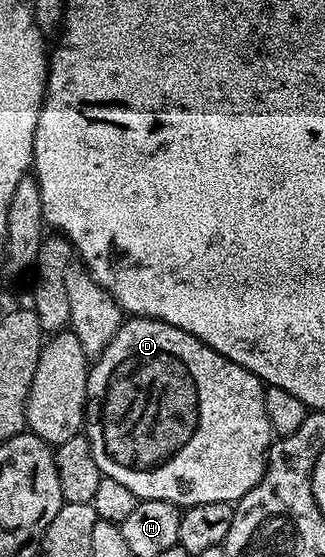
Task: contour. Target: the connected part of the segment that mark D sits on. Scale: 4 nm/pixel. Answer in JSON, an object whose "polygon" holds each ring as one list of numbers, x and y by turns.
{"polygon":[[130,316,123,319,120,330,116,330,116,338,112,338,112,342,108,342,108,346,100,355,89,365,86,374,86,419,84,421,84,435,92,446,92,454,96,458,96,466,102,471,103,476,108,478,116,478,116,482,120,482,123,486,128,486,128,490,132,490,132,494,136,494,139,500,159,500,160,502,172,502,181,506,183,509,192,506,200,506,204,502,224,502,229,504,236,502,244,494,248,494,248,490,252,490,252,486,256,486,260,482,260,478,266,472,266,457,270,455,270,445,272,443,272,433,270,431,270,423,268,422,268,410,264,410,264,394,266,388,256,374,252,374,244,366,240,366,236,362,232,362,226,356,221,356,216,350,212,350,204,342,200,342,200,338,196,338,192,334,188,334,184,330,180,330,176,326,172,326,163,320,153,320,147,316]]}

